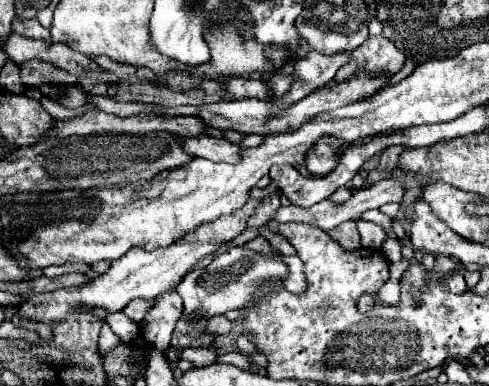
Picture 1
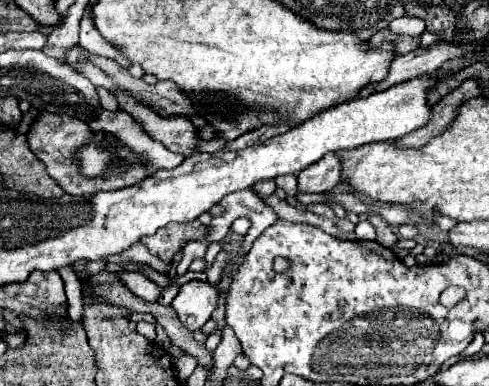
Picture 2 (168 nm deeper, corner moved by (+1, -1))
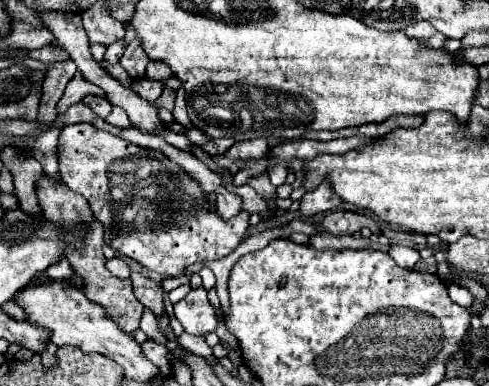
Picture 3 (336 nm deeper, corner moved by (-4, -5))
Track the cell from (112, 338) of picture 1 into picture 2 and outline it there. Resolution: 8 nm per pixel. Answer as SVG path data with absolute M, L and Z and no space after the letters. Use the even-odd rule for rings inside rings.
M72 266L61 267L58 272L63 280L69 304L68 316L72 321L81 322L83 311L81 282Z

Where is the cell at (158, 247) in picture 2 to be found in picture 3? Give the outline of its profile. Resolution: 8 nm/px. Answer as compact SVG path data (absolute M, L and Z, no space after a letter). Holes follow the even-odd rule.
M75 123L63 127L59 135L57 155L61 181L71 191L81 193L89 201L93 215L105 227L109 227L109 219L121 219L121 223L131 223L131 227L137 227L137 235L123 235L123 239L113 239L113 243L109 245L123 255L139 261L149 271L161 273L163 277L177 277L197 261L215 261L229 255L237 249L245 229L249 227L249 213L241 213L233 221L223 221L217 213L209 211L205 199L207 193L203 193L201 187L193 179L189 179L185 171L181 171L181 167L169 163L169 159L165 159L165 155L161 155L159 151L137 147L113 133L97 129L91 123Z

